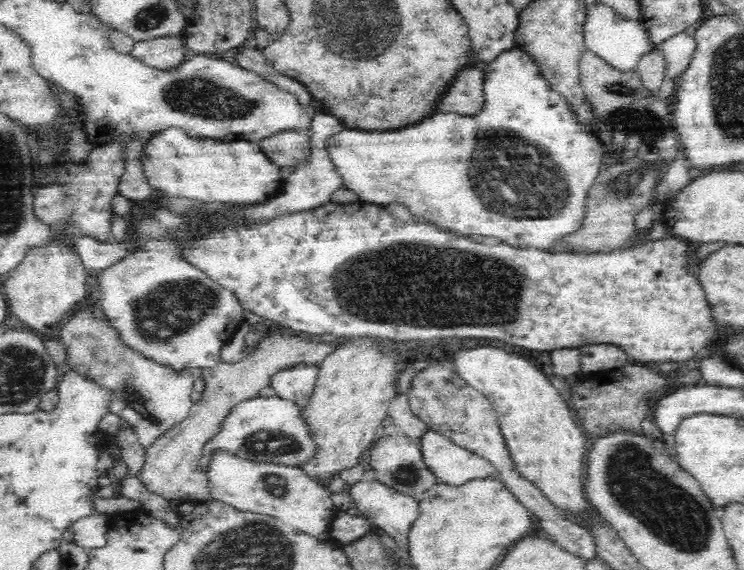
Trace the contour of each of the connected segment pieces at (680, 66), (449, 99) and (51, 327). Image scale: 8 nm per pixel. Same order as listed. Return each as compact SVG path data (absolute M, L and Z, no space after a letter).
M686 33L676 34L656 46L665 56L667 64L665 77L659 88L660 98L669 101L674 95L674 78L680 76L690 64L697 47L696 39Z
M474 65L462 70L450 88L445 98L440 102L438 112L457 113L467 116L477 116L485 108L484 92L485 75Z
M56 236L33 246L26 251L20 264L4 277L4 292L10 302L8 308L32 330L55 338L56 325L72 308L85 300L87 271L73 242Z

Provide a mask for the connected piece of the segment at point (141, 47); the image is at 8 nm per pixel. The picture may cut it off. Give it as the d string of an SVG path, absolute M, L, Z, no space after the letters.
M176 35L136 42L131 54L144 64L160 70L180 66L189 55L185 48L185 40Z

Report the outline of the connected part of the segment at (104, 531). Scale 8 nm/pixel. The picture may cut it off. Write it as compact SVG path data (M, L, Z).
M92 513L80 518L70 525L74 532L73 542L86 550L106 546L108 530L114 521L115 518L110 514Z

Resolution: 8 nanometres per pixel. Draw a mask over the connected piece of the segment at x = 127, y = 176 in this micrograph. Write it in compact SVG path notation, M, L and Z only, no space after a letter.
M136 142L130 144L130 150L126 155L126 168L118 181L117 195L128 198L131 201L146 200L152 192L148 177L144 176L144 166L140 160L140 148Z

